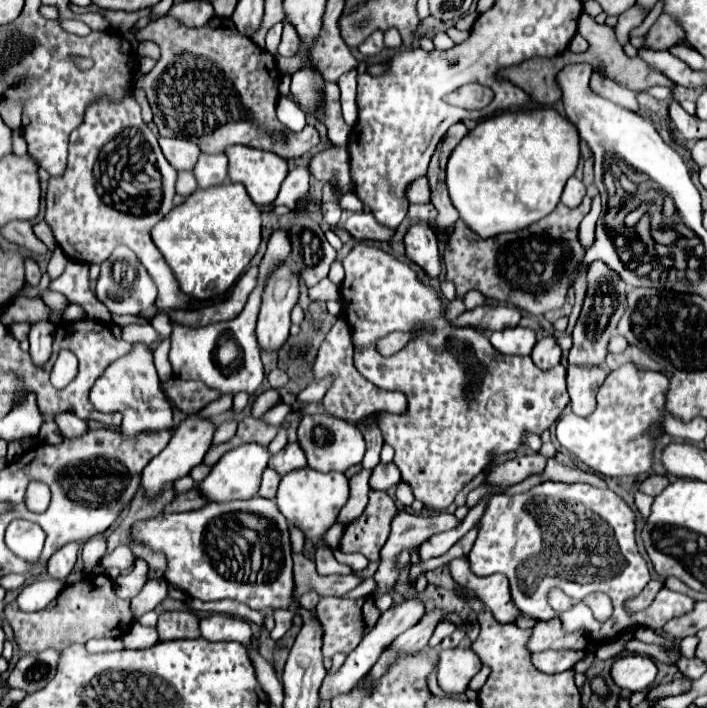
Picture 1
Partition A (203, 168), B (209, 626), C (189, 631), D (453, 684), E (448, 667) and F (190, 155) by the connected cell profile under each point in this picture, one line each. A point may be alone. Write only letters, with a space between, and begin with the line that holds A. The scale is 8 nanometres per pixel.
A
B
C
D E
F

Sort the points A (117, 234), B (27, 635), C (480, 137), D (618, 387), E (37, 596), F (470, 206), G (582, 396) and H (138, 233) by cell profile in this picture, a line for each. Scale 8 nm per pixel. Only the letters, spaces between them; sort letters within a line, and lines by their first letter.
A H
B
C F
D
E
G

